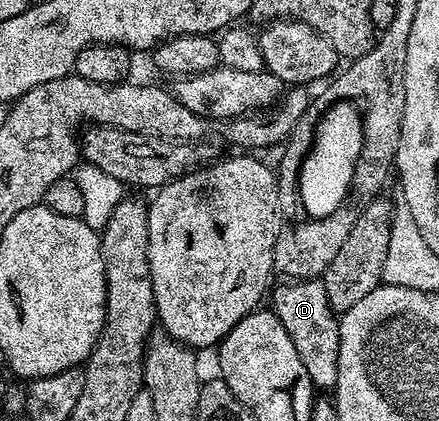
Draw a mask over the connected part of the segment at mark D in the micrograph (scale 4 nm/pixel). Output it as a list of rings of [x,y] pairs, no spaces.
[[[321,279],[282,282],[282,285],[276,288],[273,289],[275,292],[272,311],[276,314],[276,318],[280,318],[280,326],[288,330],[288,338],[292,338],[292,343],[296,345],[296,354],[300,354],[300,362],[304,362],[304,370],[308,370],[308,378],[315,389],[333,389],[338,377],[339,317],[329,304]]]

